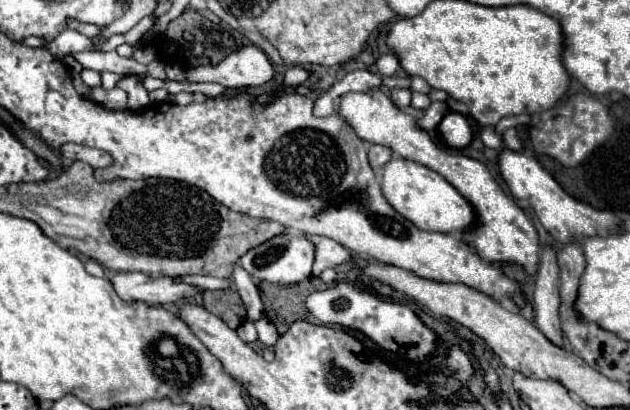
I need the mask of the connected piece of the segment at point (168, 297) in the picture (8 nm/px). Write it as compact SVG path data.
M120 272L112 278L114 290L122 300L142 300L150 306L158 304L170 304L184 298L192 298L196 294L202 294L202 288L178 282L170 276L150 278L140 272Z

